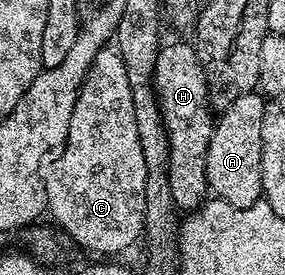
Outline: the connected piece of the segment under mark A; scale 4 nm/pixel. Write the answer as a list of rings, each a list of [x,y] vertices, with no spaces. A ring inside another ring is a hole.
[[[261,92],[245,93],[236,99],[214,122],[214,134],[208,145],[206,183],[209,192],[219,201],[227,201],[236,209],[252,207],[263,200],[260,157],[262,139],[260,125],[264,123],[267,102]]]

